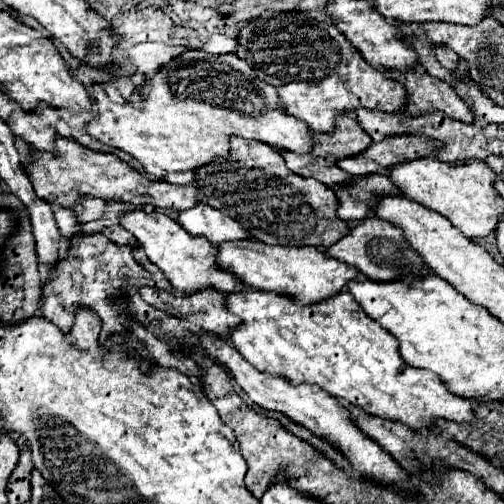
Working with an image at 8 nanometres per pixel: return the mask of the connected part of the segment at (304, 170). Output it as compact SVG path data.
M343 114L343 118L337 118L335 122L335 130L331 134L319 134L315 132L315 150L311 154L283 154L285 162L287 162L287 168L291 168L295 174L299 176L305 176L305 178L315 178L319 182L323 182L325 186L333 188L333 186L341 186L341 184L347 184L347 182L353 182L353 178L343 172L337 162L343 160L343 158L351 158L351 156L357 156L361 152L365 152L369 146L371 146L371 136L359 126L357 118L351 116L351 114Z

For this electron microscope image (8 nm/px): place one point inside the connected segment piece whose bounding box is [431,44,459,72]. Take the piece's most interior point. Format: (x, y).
(448, 58)

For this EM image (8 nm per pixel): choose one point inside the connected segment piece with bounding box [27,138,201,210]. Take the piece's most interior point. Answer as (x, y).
(62, 178)

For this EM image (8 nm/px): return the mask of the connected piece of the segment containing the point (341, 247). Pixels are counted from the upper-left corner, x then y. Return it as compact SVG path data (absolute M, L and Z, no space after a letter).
M377 216L357 222L351 228L351 234L347 234L343 240L333 244L325 254L331 258L337 258L341 262L347 262L351 266L357 266L367 278L371 278L375 282L403 280L403 282L411 284L419 278L433 274L431 268L425 264L425 260L409 246L409 242L403 236L403 230L385 220L379 220Z

